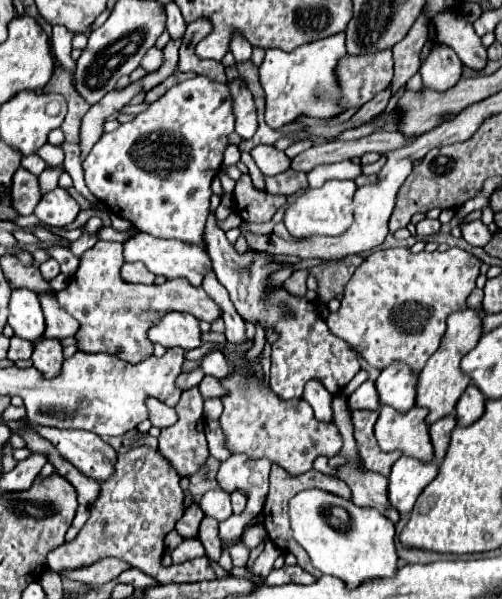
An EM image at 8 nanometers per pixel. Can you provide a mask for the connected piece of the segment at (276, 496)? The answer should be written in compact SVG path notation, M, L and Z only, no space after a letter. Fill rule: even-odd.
M274 463L274 465L272 465L272 471L270 471L270 493L268 493L266 503L264 503L264 527L266 527L266 531L268 531L270 541L272 541L272 543L274 543L278 549L282 549L282 551L288 551L288 553L296 555L298 565L300 565L304 571L312 573L314 577L320 577L322 573L320 573L318 569L314 569L314 567L312 567L312 563L310 563L310 559L308 559L306 551L304 551L302 547L298 547L296 539L290 535L290 519L288 519L288 511L286 511L288 501L290 501L290 499L292 499L292 497L294 497L298 491L312 489L312 487L318 487L318 489L322 489L322 491L330 491L332 495L338 495L338 497L350 499L350 489L348 489L348 485L346 485L342 479L328 477L328 475L318 473L318 471L308 471L308 473L304 473L304 475L290 477L290 475L288 475L288 473L286 473L282 467L278 467L278 465Z

